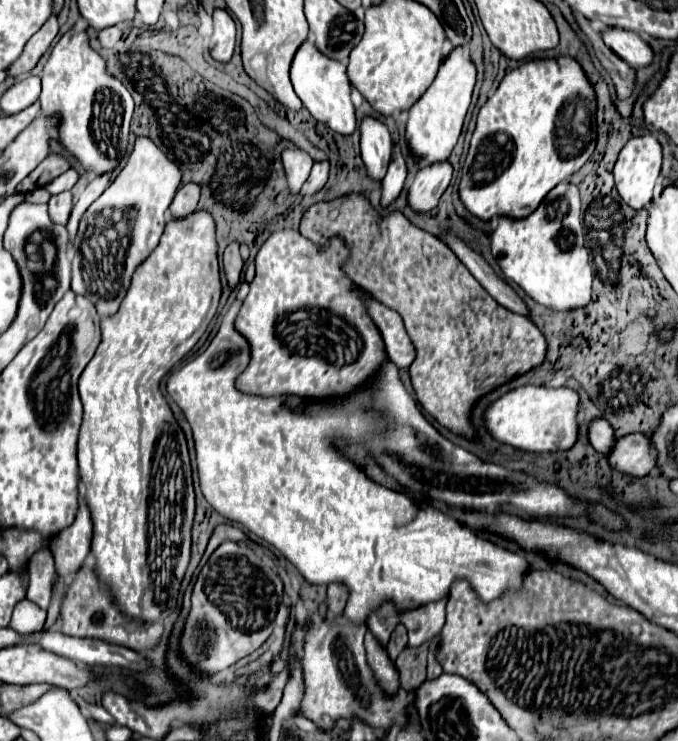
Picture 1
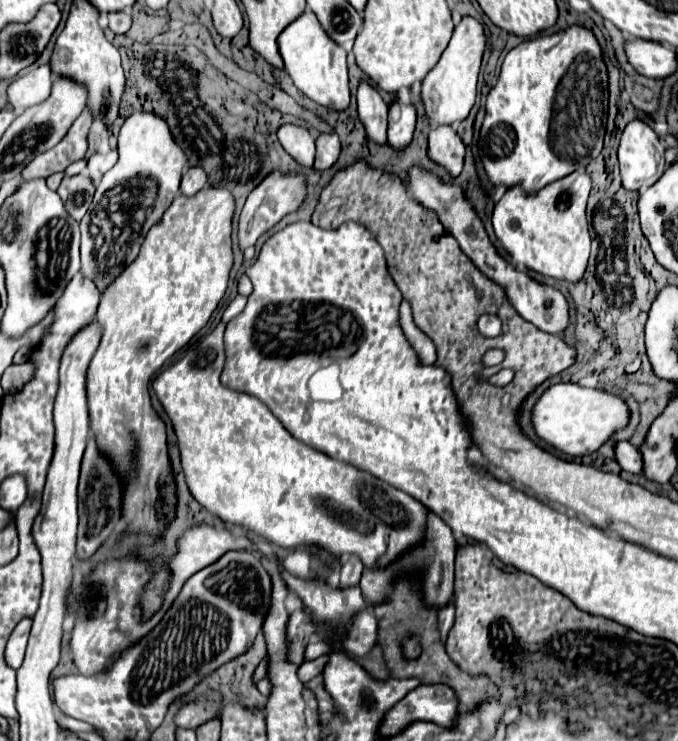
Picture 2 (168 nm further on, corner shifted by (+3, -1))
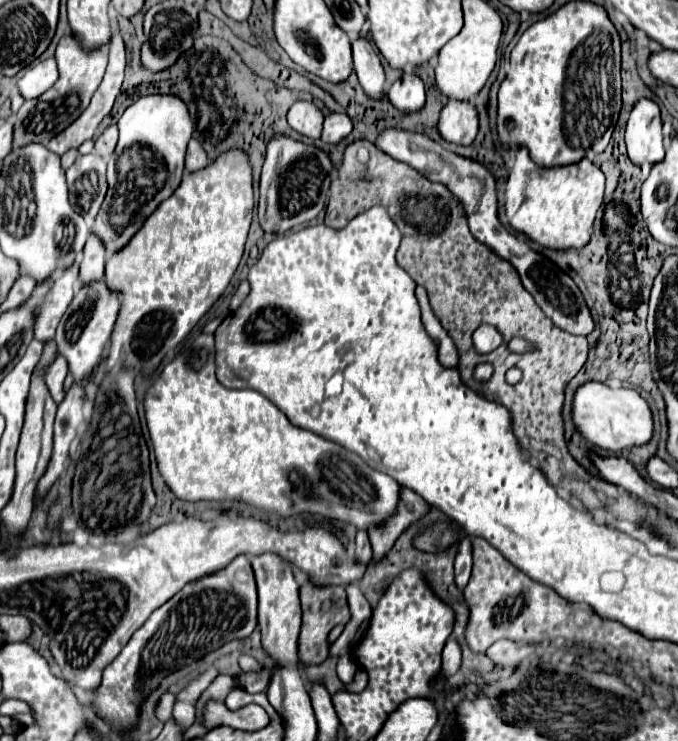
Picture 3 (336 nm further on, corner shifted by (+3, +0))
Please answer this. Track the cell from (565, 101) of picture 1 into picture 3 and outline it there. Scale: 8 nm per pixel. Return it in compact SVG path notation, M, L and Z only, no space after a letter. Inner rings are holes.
M573 1L551 17L531 25L511 51L509 71L497 93L497 141L503 149L525 147L539 167L563 167L589 155L597 137L603 137L621 111L621 41L603 7Z

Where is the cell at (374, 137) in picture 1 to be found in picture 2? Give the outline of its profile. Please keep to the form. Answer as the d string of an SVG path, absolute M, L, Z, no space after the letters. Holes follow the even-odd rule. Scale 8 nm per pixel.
M361 80L357 90L357 104L359 104L359 118L365 122L371 140L379 144L387 142L387 104L383 102L379 90L371 86L367 80Z

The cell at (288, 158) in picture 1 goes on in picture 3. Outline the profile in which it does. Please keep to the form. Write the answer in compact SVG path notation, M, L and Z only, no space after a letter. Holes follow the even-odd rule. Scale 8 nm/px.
M297 101L289 113L287 113L287 123L291 125L293 131L299 135L309 137L311 141L317 141L321 137L321 125L323 125L323 113L317 109L313 103L307 101Z

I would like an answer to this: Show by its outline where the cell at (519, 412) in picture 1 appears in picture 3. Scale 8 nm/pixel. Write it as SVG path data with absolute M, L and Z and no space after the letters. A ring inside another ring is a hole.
M585 383L577 387L571 405L571 421L575 431L593 447L601 451L623 451L635 445L643 445L651 439L653 419L647 401L633 389L613 389L603 383Z

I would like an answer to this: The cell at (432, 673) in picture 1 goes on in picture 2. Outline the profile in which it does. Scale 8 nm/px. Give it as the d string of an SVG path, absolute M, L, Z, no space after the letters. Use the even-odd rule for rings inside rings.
M453 598L447 602L447 606L443 606L439 610L439 630L441 630L441 636L445 640L449 628L453 626L453 618L455 618L455 606L453 606Z

